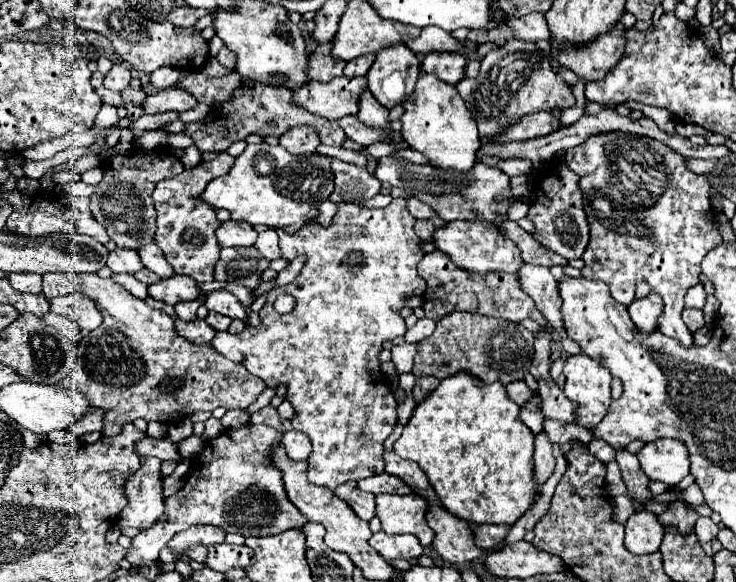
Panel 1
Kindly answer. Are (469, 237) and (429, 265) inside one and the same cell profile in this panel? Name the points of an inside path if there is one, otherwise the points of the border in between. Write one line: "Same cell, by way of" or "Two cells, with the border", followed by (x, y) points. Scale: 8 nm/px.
Two cells, with the border (437, 249), (444, 252), (444, 254), (448, 254), (452, 262), (458, 268), (463, 268), (465, 271), (482, 276), (507, 274), (517, 277)

